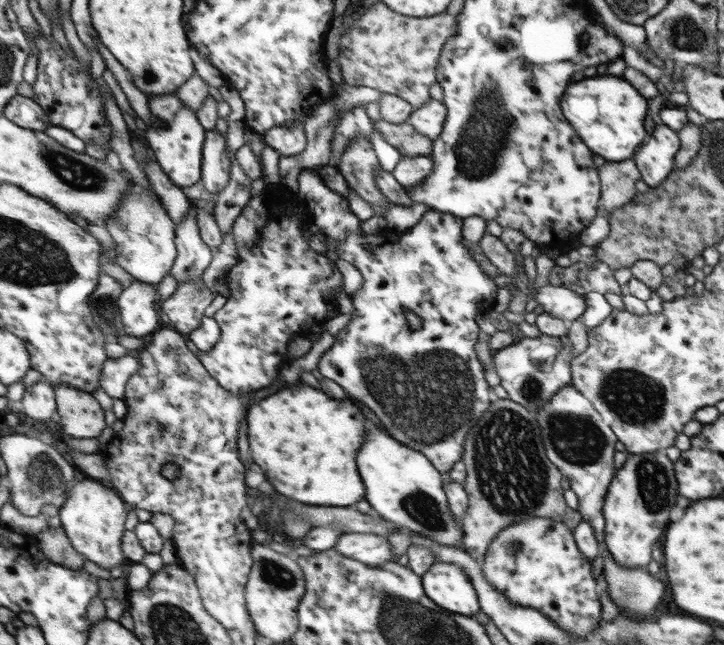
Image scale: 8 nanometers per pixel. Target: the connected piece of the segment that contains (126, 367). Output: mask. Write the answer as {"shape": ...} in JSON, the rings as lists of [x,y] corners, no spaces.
{"shape":[[[136,353],[118,359],[109,358],[103,370],[101,387],[111,397],[124,400],[128,383],[136,372],[143,369],[141,366],[143,362]]]}

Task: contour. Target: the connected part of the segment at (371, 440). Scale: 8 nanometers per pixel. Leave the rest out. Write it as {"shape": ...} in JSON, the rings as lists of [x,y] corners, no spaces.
{"shape":[[[372,430],[372,434],[366,436],[365,444],[364,450],[360,450],[360,470],[364,470],[364,482],[368,482],[366,500],[373,512],[438,544],[462,547],[465,536],[462,524],[449,509],[443,473],[431,459],[380,430]]]}

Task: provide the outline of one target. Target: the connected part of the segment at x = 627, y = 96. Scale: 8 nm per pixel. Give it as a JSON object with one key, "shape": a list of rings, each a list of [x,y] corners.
{"shape":[[[596,74],[585,77],[580,82],[574,82],[572,90],[568,90],[568,98],[564,98],[563,114],[572,118],[571,126],[592,153],[606,161],[626,161],[632,159],[634,150],[646,138],[644,120],[648,112],[648,102],[644,96],[638,94],[638,90],[614,75]]]}

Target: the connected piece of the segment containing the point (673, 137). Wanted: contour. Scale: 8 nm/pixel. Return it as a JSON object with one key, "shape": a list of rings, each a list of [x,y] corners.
{"shape":[[[656,123],[652,138],[648,138],[633,161],[637,164],[641,179],[648,187],[658,188],[675,166],[676,154],[682,142],[679,132],[664,123]]]}

